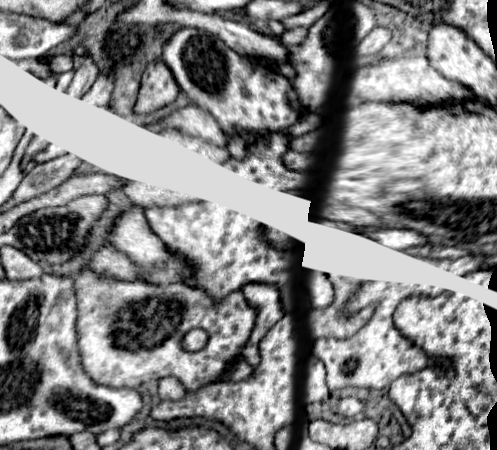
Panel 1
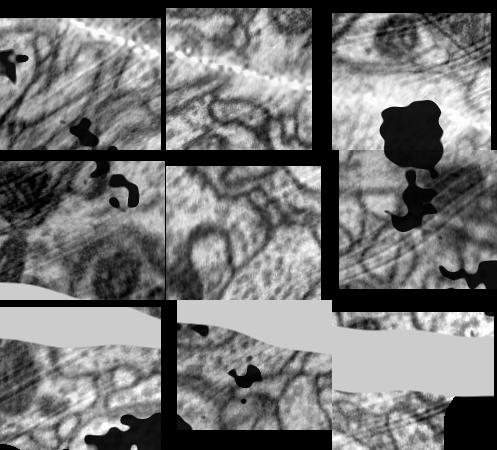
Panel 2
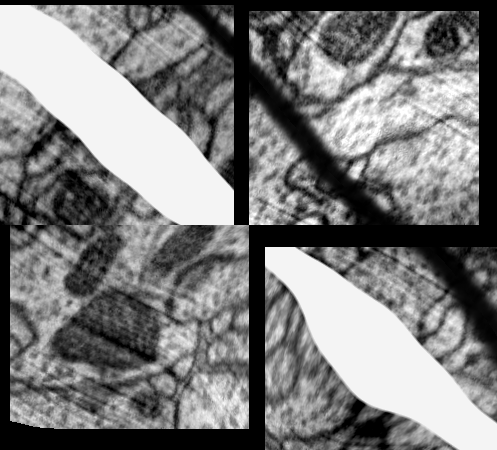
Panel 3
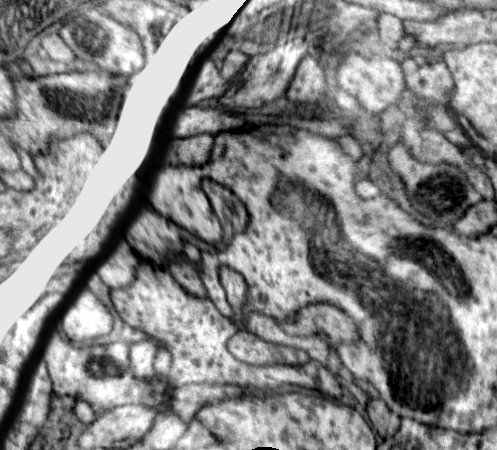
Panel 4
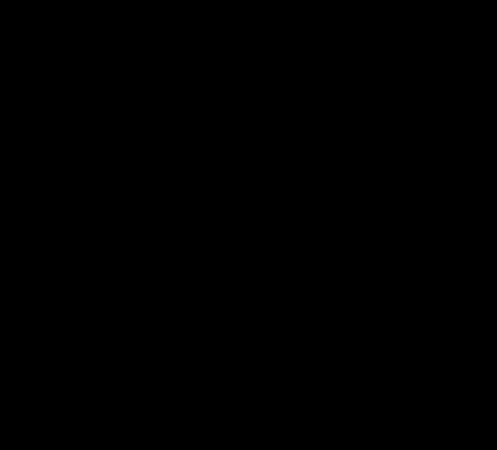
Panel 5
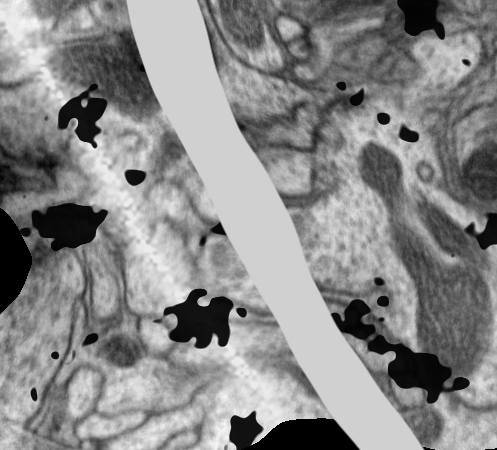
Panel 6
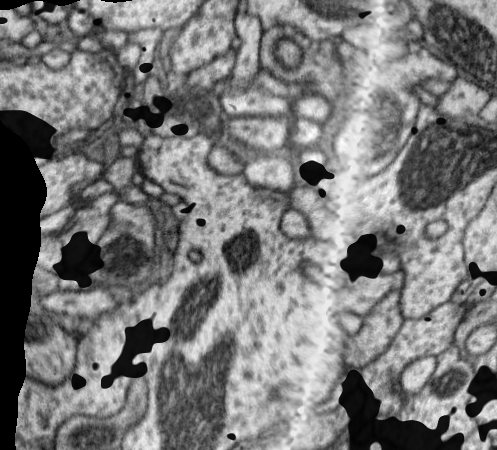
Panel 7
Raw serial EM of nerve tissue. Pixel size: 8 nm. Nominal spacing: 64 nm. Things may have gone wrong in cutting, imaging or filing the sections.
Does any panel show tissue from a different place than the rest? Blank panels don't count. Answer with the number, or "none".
none

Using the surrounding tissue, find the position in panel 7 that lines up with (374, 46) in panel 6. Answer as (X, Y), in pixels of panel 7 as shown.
(235, 137)

